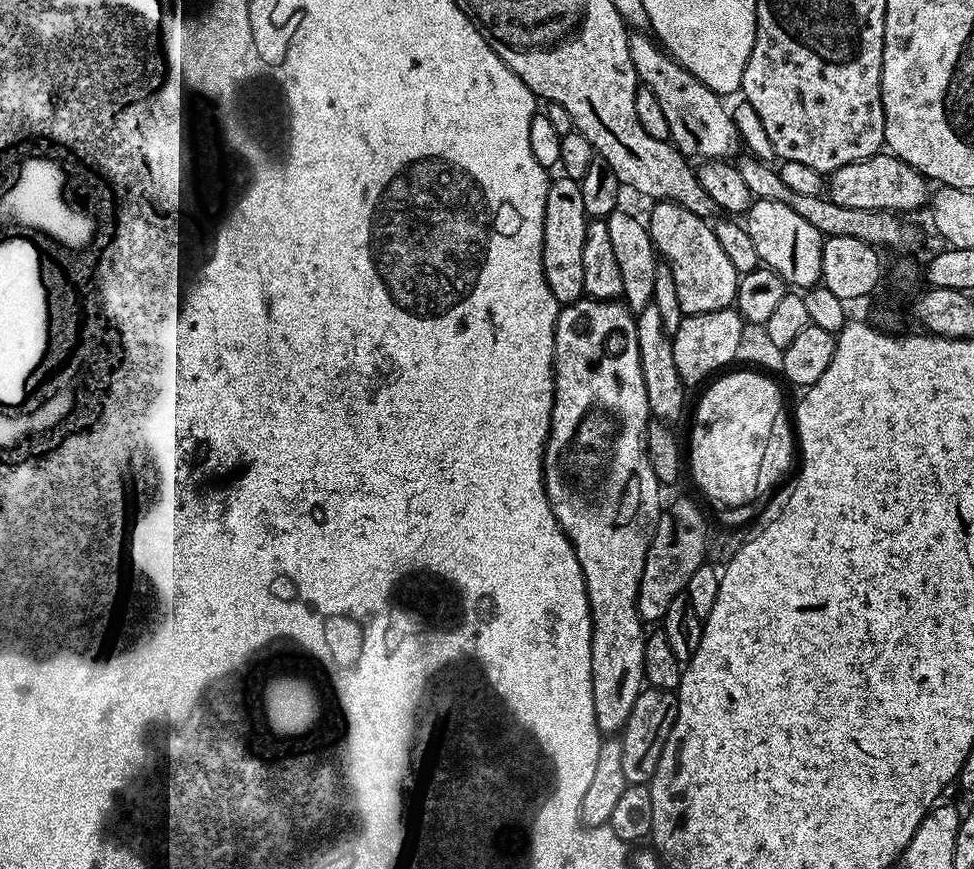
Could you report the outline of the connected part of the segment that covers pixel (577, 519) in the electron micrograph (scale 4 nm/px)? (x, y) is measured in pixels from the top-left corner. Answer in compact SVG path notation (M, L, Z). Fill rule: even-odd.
M616 340L616 344L624 344L624 348L620 348L620 356L559 356L559 354L554 354L552 359L552 413L550 414L550 430L548 431L547 443L547 447L550 449L550 472L551 475L552 472L556 475L556 492L554 488L548 494L550 510L554 514L554 518L560 521L561 530L566 534L568 541L572 543L572 549L578 558L578 566L582 566L588 605L592 611L592 697L594 698L594 710L596 711L596 726L604 734L616 734L623 729L626 718L630 718L630 710L634 706L638 694L645 687L644 642L646 639L646 625L640 619L636 609L636 591L642 578L644 559L652 545L652 536L656 533L656 523L660 521L662 511L662 503L660 504L662 485L648 461L646 438L648 437L650 413L646 402L646 382L642 382L642 364L638 358L638 340ZM595 404L601 404L602 407L609 408L616 417L610 420ZM608 460L612 460L612 462L608 473L604 476L604 485L600 488L600 497L596 500L595 508L594 505L587 504L581 498L587 488L591 486L592 478Z

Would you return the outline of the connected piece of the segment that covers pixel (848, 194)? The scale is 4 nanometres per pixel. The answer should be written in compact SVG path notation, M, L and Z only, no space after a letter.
M877 154L870 160L859 160L831 173L826 180L826 195L838 206L912 214L908 212L916 212L923 204L925 207L929 203L930 184L922 173L915 172L910 165L896 156Z

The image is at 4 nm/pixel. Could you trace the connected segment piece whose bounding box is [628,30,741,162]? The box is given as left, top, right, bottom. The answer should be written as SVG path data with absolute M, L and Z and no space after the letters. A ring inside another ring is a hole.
M640 30L633 31L629 35L630 58L634 62L634 70L639 83L651 90L654 98L658 98L658 103L662 106L662 114L666 114L666 126L670 126L671 143L676 145L677 150L685 158L697 156L697 161L700 162L705 160L728 160L735 157L741 147L740 135L736 129L733 113L728 108L724 109L725 101L717 93L709 90L708 85L701 82L694 73L688 71L679 60L669 55L655 39L652 39L652 41L644 35L646 34Z

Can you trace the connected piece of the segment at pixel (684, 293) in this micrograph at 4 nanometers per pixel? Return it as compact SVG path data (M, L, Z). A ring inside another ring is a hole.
M669 200L653 203L651 207L652 213L646 216L648 233L657 253L674 274L674 290L678 290L678 306L682 306L684 315L706 314L733 307L738 273L719 245L713 225L705 217Z

